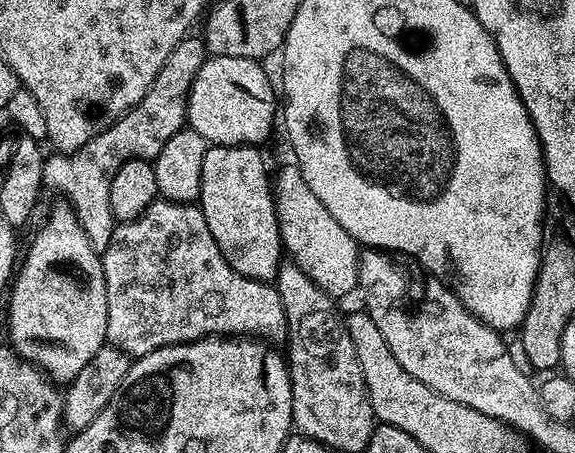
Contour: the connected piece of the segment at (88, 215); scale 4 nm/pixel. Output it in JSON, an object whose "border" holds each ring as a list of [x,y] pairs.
{"border":[[[190,34],[167,54],[163,70],[155,74],[152,88],[127,114],[113,121],[108,128],[102,128],[82,148],[74,152],[57,152],[45,162],[45,188],[62,192],[64,199],[79,218],[87,238],[91,238],[97,252],[107,250],[115,221],[111,214],[111,182],[123,162],[132,160],[156,160],[159,150],[167,146],[168,140],[186,127],[189,115],[189,91],[195,82],[195,74],[207,59],[205,41],[200,35]]]}

